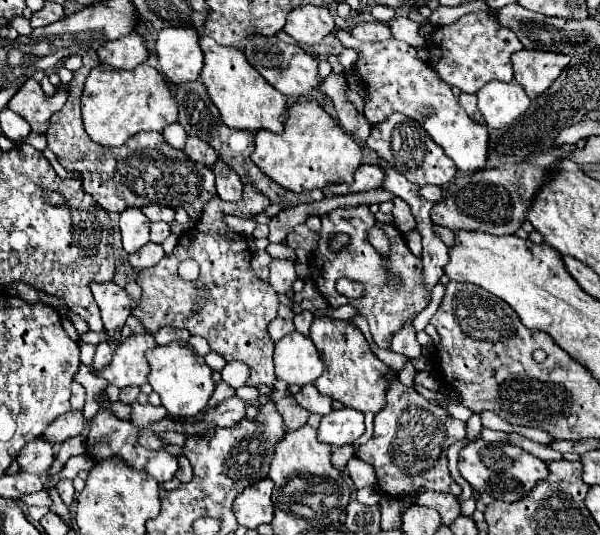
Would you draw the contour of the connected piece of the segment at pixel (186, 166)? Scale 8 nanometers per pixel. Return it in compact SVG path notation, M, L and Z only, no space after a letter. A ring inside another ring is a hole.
M95 50L83 54L83 66L75 72L75 78L69 84L69 98L65 106L51 116L51 126L47 130L47 148L53 150L63 168L81 172L83 188L91 194L97 204L107 212L123 212L125 208L141 208L147 204L167 204L173 208L185 208L191 220L201 218L205 204L217 194L213 170L193 164L183 150L171 148L159 132L139 132L129 140L129 144L117 148L105 148L89 140L81 124L79 98L83 94L83 82L89 76L91 68L99 66L99 56Z

